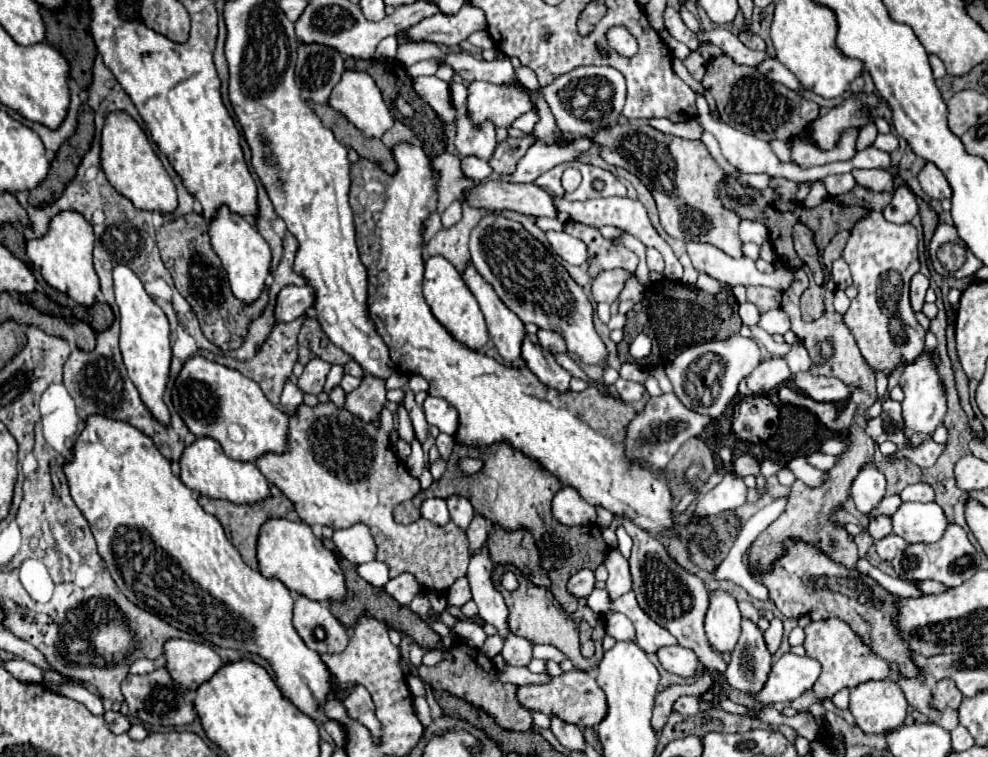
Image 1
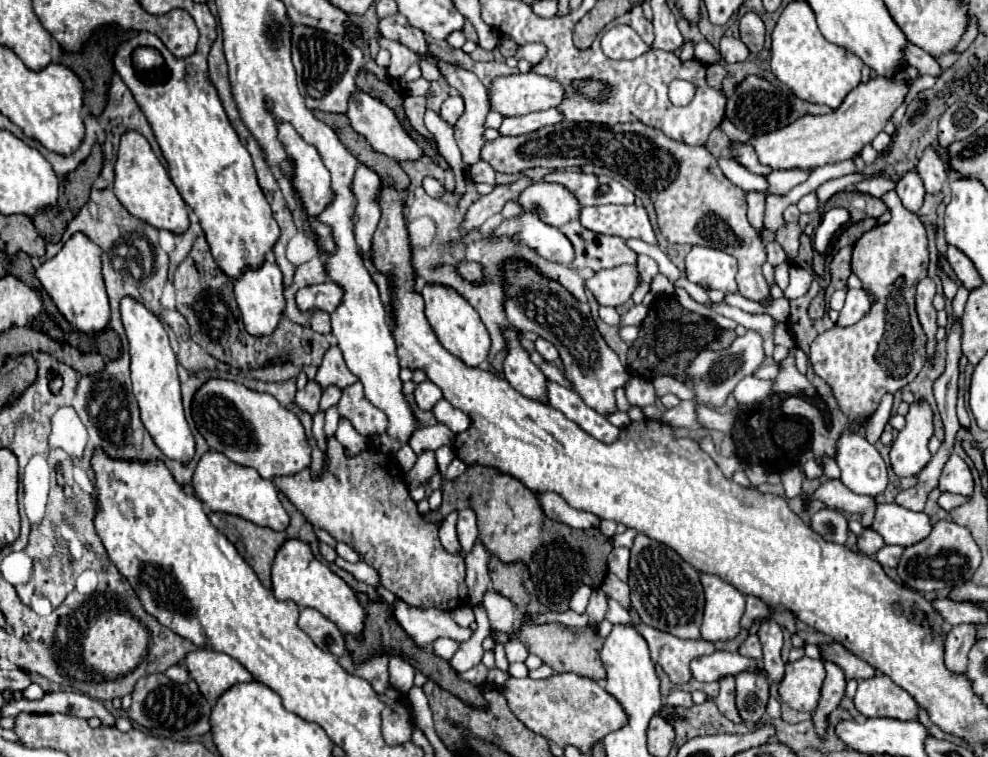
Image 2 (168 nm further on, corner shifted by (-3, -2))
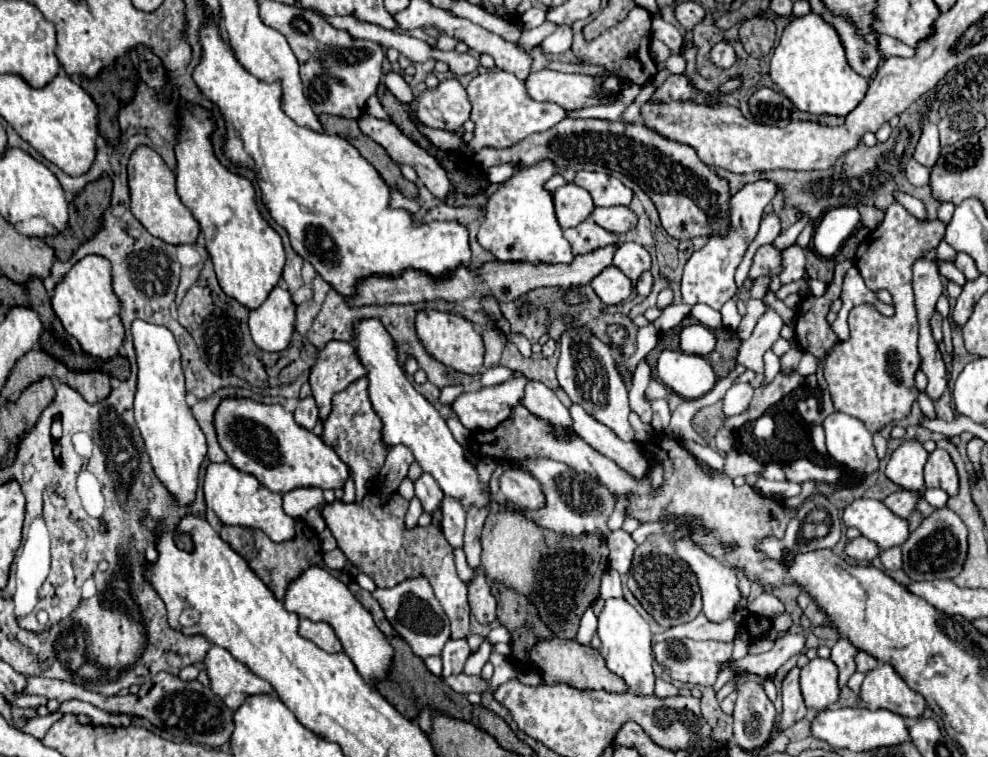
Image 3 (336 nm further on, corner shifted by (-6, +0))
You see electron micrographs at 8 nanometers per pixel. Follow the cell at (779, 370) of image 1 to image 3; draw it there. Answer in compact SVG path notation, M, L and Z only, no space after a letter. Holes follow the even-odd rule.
M743 382L735 384L733 388L727 390L727 394L723 398L721 416L723 418L731 418L731 416L747 412L751 400L753 400L753 388L749 384L743 384Z

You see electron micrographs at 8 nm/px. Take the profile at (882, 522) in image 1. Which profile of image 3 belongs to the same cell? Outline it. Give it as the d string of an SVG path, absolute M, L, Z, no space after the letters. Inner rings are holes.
M859 536L855 540L849 540L843 552L847 556L855 558L857 562L871 562L875 556L879 556L879 546L871 540L867 540L865 536Z

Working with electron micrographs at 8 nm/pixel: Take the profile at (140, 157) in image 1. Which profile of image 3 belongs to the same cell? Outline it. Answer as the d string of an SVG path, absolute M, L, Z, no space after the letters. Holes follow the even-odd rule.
M137 148L129 160L129 188L131 188L131 212L155 238L179 246L195 244L199 238L199 222L183 206L175 192L175 174L167 168L157 152L151 148Z

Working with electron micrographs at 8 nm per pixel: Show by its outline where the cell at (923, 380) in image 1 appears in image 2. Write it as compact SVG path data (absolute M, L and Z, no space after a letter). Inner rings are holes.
M924 398L910 404L906 426L898 432L898 438L890 448L890 462L898 476L918 474L932 458L928 450L928 442L934 436L932 418L934 412Z

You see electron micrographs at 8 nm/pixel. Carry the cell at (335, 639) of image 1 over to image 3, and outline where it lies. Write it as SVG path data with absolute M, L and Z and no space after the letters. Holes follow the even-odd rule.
M301 618L299 620L299 636L311 640L315 646L319 646L325 652L343 652L339 638L335 636L333 628L325 622L311 622L311 620Z

